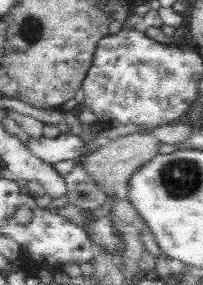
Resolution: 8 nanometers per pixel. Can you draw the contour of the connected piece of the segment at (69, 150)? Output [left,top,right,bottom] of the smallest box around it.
[23,132,87,165]

